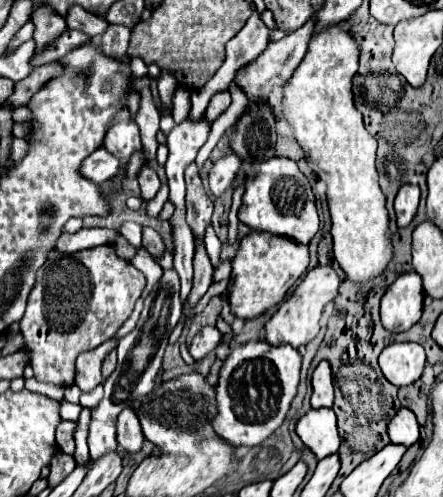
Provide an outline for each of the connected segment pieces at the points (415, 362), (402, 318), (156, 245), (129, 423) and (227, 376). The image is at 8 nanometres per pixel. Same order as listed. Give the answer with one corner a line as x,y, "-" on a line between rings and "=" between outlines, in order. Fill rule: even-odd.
393,342
381,352
379,366
391,384
409,386
423,374
425,350
415,342
=
417,272
401,274
381,298
381,322
389,332
405,332
421,318
423,286
=
143,228
143,248
151,256
161,256
161,252
165,250
165,244
163,244
161,236
153,228
=
125,408
117,420
117,442
123,452
139,452
143,446
143,432
141,424
131,408
=
247,342
237,346
219,370
215,384
217,416
211,420
213,430
233,448
251,448
269,438
285,420
291,400
297,394
301,356
291,346
271,346
267,342

